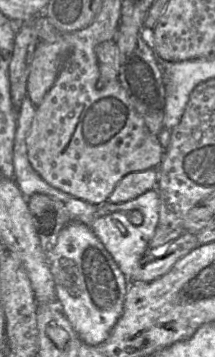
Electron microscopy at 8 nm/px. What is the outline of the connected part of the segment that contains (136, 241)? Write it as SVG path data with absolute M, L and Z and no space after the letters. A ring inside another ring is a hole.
M123 211L113 212L111 219L108 217L109 214L98 217L90 228L113 257L122 273L130 278L142 257L149 252L149 242L157 226L148 226L148 215L143 215L143 223L133 227L130 220L125 220L118 214L119 212ZM116 221L123 225L127 237L117 235L117 229L114 228L117 226Z

